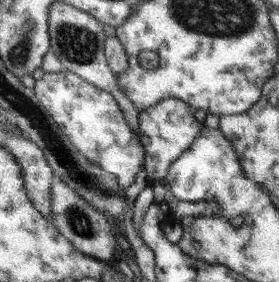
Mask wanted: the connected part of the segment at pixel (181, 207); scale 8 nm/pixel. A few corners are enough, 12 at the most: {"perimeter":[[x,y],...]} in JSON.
{"perimeter":[[177,97],[139,111],[146,185],[166,215],[188,220],[222,209],[171,193],[170,166],[203,124]]}

